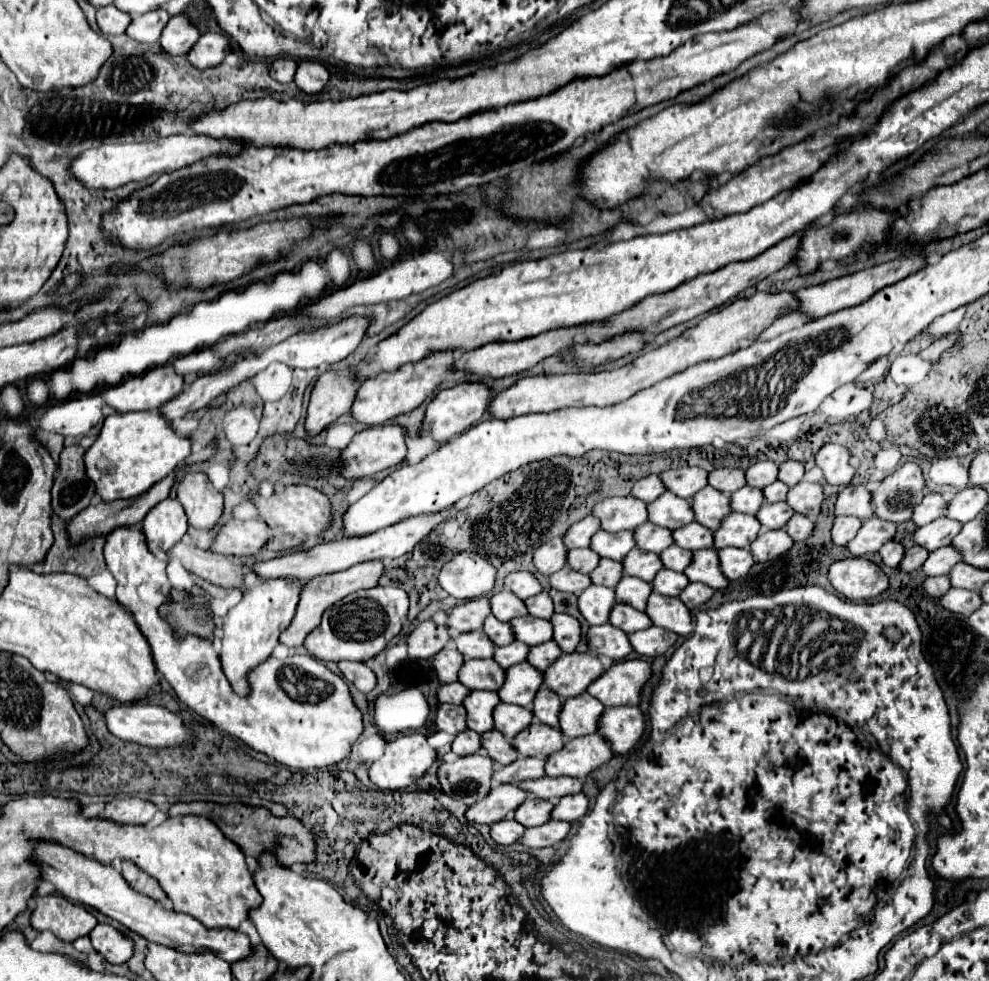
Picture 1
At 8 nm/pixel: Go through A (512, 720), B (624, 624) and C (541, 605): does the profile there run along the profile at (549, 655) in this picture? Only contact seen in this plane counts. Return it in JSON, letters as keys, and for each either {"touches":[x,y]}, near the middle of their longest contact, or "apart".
{"A":"apart","B":"apart","C":"apart"}

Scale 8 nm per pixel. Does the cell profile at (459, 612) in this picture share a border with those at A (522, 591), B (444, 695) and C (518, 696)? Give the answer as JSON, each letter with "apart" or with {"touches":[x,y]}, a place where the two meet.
{"A":"apart","B":"apart","C":"apart"}

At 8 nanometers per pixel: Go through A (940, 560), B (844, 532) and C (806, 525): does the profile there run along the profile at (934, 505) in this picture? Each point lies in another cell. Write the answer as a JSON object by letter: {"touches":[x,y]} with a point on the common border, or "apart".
{"A":"apart","B":"apart","C":"apart"}

